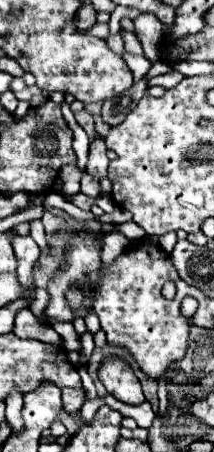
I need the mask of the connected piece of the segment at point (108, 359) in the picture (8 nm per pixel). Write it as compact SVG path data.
M104 356L98 368L98 378L110 394L128 404L140 404L144 400L140 380L136 378L132 366L120 356Z

